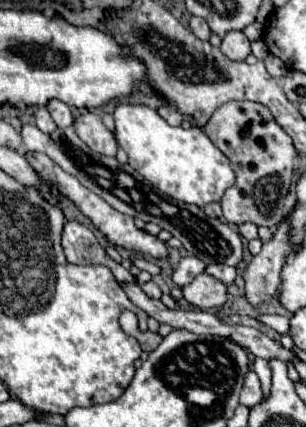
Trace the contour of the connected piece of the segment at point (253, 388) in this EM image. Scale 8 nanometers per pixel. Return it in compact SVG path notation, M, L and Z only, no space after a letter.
M250 370L250 372L246 374L246 382L244 382L244 388L242 388L242 392L240 392L240 404L252 408L252 406L256 406L256 404L260 404L260 402L262 402L260 380L258 380L258 376Z

